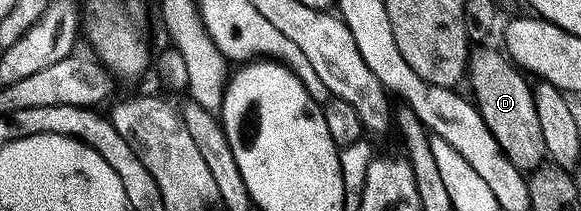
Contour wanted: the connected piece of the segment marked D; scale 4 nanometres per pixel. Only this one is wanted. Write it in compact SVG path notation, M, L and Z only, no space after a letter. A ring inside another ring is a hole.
M486 47L475 49L468 58L468 84L470 80L477 108L503 155L523 174L529 174L547 159L534 93L531 85L526 85L527 77L501 51L498 53Z

